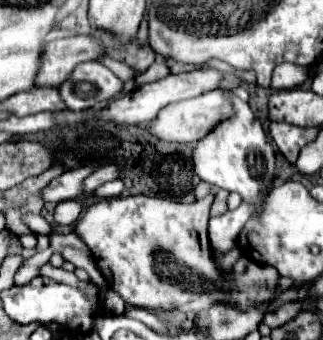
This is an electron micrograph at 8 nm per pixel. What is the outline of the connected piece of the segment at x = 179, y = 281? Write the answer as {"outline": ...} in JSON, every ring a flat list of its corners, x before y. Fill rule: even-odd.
{"outline":[[215,189,190,205,166,203,162,197,144,195,100,199,84,211,76,233,92,251,106,283,128,307,198,313,212,303,228,303,230,297,230,305,248,309,274,295,278,271,272,265,258,265,246,257,234,265,232,273,216,267,210,241,206,241,214,197]]}

